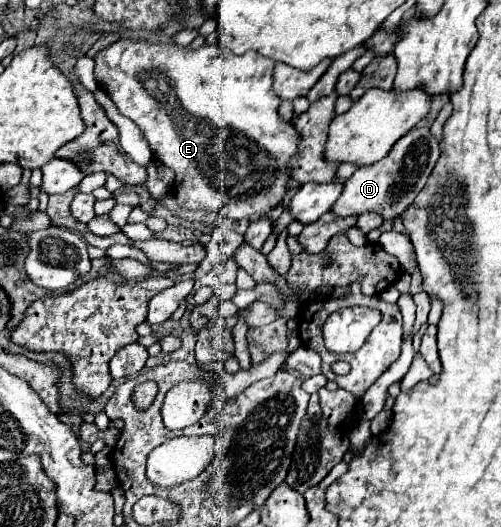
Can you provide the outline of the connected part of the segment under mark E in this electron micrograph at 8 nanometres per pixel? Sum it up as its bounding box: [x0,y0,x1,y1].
[93,39,299,219]

